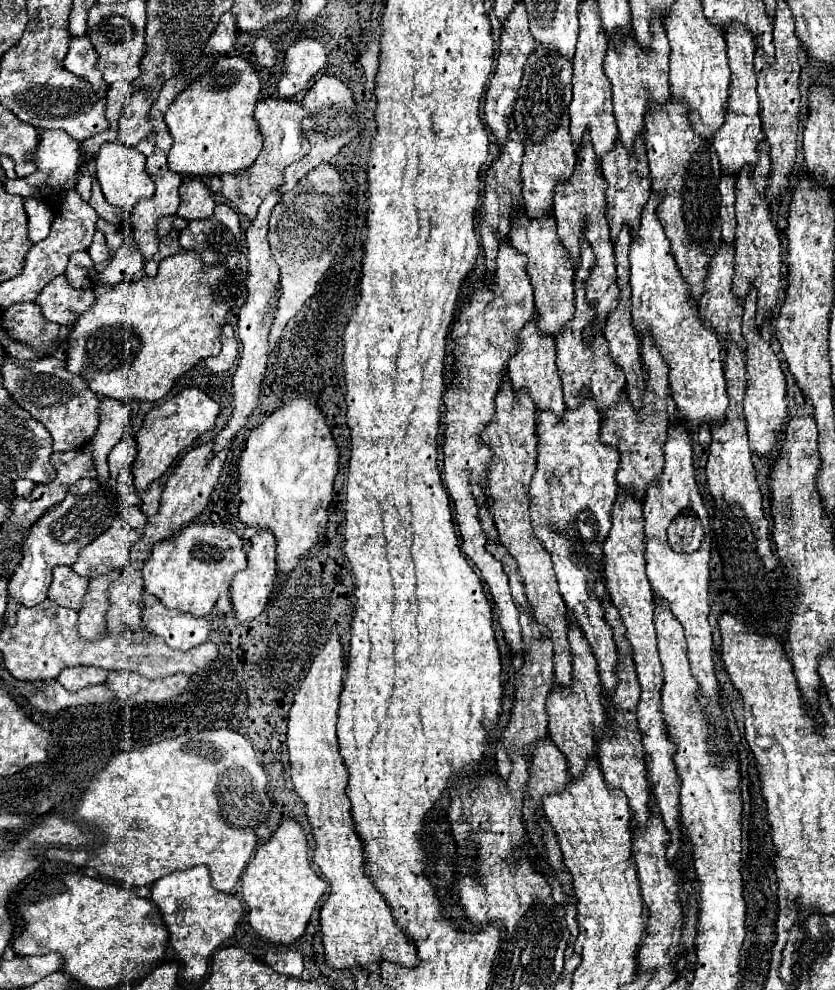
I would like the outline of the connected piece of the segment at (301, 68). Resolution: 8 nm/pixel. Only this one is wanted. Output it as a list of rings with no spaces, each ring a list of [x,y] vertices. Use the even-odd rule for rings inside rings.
[[[301,38],[287,48],[285,54],[285,72],[277,84],[277,92],[283,98],[293,98],[303,92],[309,80],[325,66],[327,56],[323,46],[317,40]]]

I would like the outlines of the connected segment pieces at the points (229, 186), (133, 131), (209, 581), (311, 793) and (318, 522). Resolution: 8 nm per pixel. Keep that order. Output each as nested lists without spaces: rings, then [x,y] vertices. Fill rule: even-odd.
[[[267,98],[267,100],[259,100],[257,108],[255,108],[255,120],[261,126],[261,134],[263,134],[263,148],[257,156],[257,160],[253,162],[253,166],[245,172],[239,174],[223,174],[221,182],[223,182],[223,196],[231,202],[231,206],[247,216],[249,220],[255,218],[257,208],[261,206],[263,198],[267,196],[269,190],[275,190],[283,184],[283,170],[301,160],[307,154],[307,140],[301,134],[301,120],[305,118],[305,110],[291,100],[283,100],[283,98]]]
[[[151,88],[137,90],[131,102],[123,108],[118,122],[118,141],[121,144],[135,147],[151,132],[151,122],[147,118],[149,108],[151,108]]]
[[[189,524],[179,534],[155,544],[143,566],[143,590],[157,596],[167,608],[205,616],[235,576],[235,554],[245,554],[245,540],[217,524]]]
[[[333,628],[333,632],[327,634],[327,640],[321,644],[323,652],[331,652],[331,660],[315,660],[315,664],[305,674],[305,680],[301,688],[297,690],[293,698],[293,706],[289,710],[287,720],[287,748],[289,748],[289,762],[291,762],[291,778],[295,792],[307,806],[307,818],[311,824],[311,832],[315,838],[315,854],[313,860],[321,868],[323,878],[329,882],[329,896],[321,908],[321,932],[323,932],[323,948],[325,948],[325,960],[331,968],[351,968],[351,966],[369,966],[379,964],[381,960],[397,962],[401,966],[417,966],[417,950],[415,942],[399,928],[397,920],[393,918],[393,910],[385,902],[383,894],[375,888],[373,880],[365,874],[365,848],[363,840],[357,836],[355,822],[351,816],[351,804],[345,794],[347,788],[347,768],[343,764],[343,758],[339,754],[337,734],[335,734],[335,722],[337,722],[337,708],[339,708],[339,694],[343,684],[343,672],[345,672],[345,658],[343,658],[343,646],[339,642],[339,630]]]
[[[303,392],[297,398],[285,402],[281,408],[273,410],[269,416],[265,416],[265,420],[257,428],[253,428],[249,432],[247,446],[245,446],[245,450],[241,454],[241,462],[239,462],[239,496],[241,496],[239,518],[247,526],[269,528],[275,534],[275,540],[277,540],[277,568],[281,570],[281,578],[283,580],[287,578],[287,572],[291,572],[293,568],[297,568],[297,564],[299,564],[301,558],[307,558],[313,548],[317,548],[317,546],[323,544],[321,540],[323,540],[323,532],[325,532],[325,526],[327,526],[327,508],[329,508],[331,496],[333,496],[333,480],[335,480],[335,474],[337,474],[337,460],[339,460],[339,448],[337,448],[337,444],[333,440],[333,432],[331,432],[331,426],[327,424],[327,416],[319,408],[319,404],[315,400],[311,400],[311,396],[307,392]]]

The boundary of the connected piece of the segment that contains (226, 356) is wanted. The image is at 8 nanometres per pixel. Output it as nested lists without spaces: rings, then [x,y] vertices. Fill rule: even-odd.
[[[225,324],[221,328],[221,352],[217,356],[211,356],[205,360],[207,368],[211,368],[213,372],[225,372],[233,366],[235,358],[237,358],[237,340],[235,340],[235,334],[233,334],[233,328],[231,324]]]

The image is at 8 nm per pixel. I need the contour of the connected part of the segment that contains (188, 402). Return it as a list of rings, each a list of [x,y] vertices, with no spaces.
[[[193,386],[181,388],[171,400],[153,408],[145,416],[145,420],[137,432],[137,438],[135,438],[137,440],[137,458],[131,464],[131,472],[135,476],[135,486],[139,490],[143,490],[153,480],[161,478],[183,450],[193,448],[207,430],[213,430],[217,414],[219,414],[219,404],[213,402],[201,388],[193,388]]]

